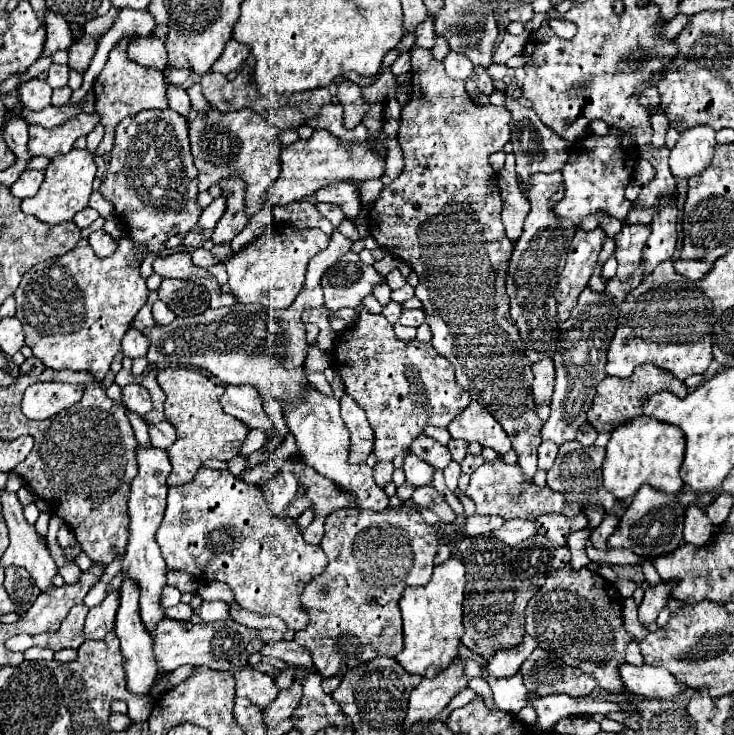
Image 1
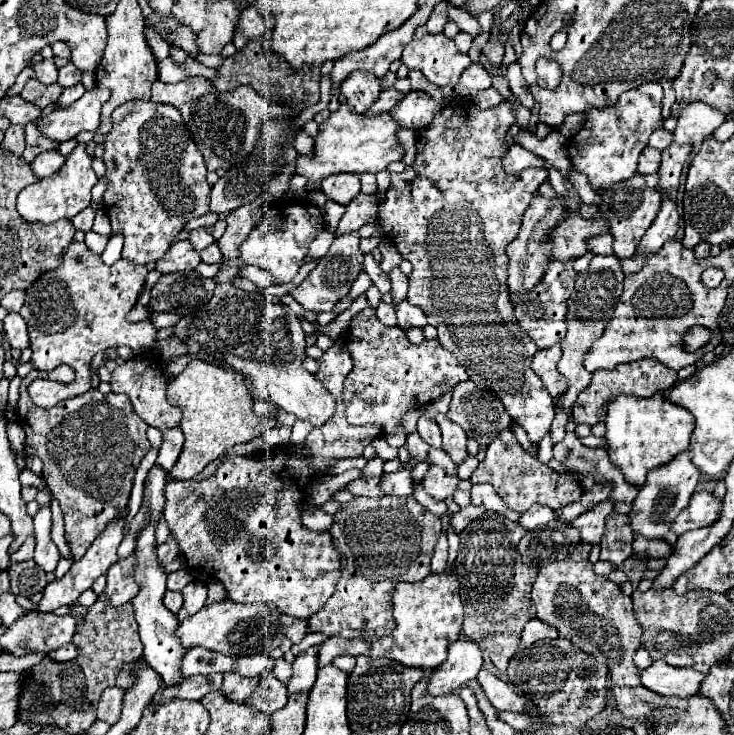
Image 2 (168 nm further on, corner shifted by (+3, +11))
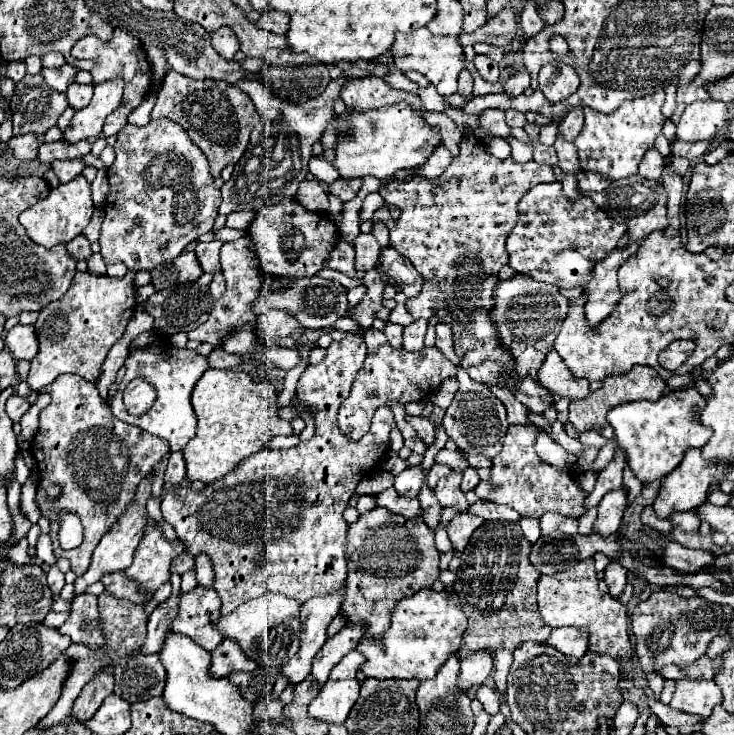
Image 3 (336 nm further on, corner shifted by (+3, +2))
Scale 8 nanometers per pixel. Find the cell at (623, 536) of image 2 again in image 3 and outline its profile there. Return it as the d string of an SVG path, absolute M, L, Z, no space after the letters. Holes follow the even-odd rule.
M612 559L608 563L608 567L604 569L604 581L606 585L610 587L610 595L618 599L618 595L622 593L622 589L626 587L626 577L628 577L628 571L620 565L618 559Z

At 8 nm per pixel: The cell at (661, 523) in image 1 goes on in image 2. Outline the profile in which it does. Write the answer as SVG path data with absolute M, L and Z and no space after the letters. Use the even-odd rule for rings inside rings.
M684 450L672 462L648 472L646 484L640 488L634 508L628 516L632 532L636 532L644 538L664 538L668 534L668 526L672 524L676 514L680 514L688 506L688 500L694 494L700 476L702 476L702 472L692 464L692 450Z

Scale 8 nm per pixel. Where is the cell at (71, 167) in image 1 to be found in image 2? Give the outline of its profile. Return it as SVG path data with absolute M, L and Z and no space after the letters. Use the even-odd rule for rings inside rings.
M78 144L74 152L66 158L64 168L60 172L52 174L48 180L38 180L36 184L30 184L24 188L18 196L18 212L28 222L40 222L40 224L52 224L56 220L70 220L76 214L80 214L84 208L90 206L92 196L90 190L98 182L94 170L92 170L92 158L86 154L86 144Z

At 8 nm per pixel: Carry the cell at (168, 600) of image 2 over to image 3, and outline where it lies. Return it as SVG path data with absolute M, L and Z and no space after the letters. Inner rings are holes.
M172 577L172 595L160 603L150 619L148 619L148 635L146 643L142 647L142 653L158 653L164 643L164 631L168 631L168 625L172 623L172 617L178 613L178 601L180 601L180 577Z

